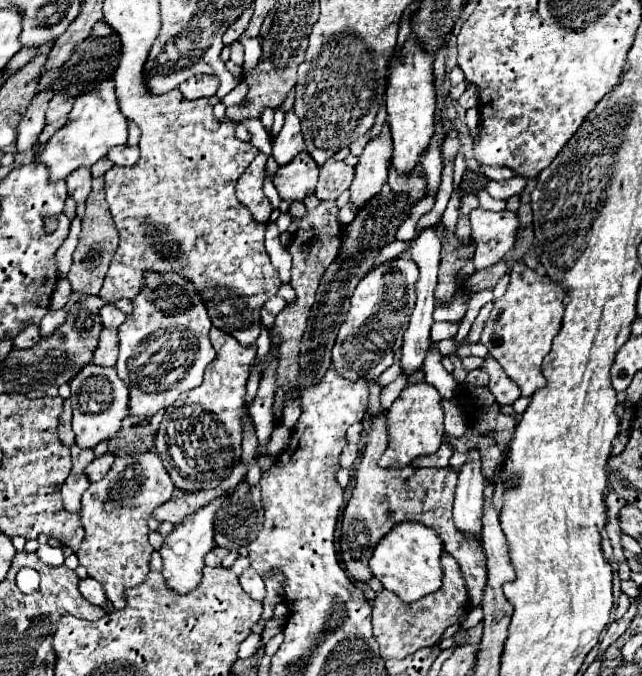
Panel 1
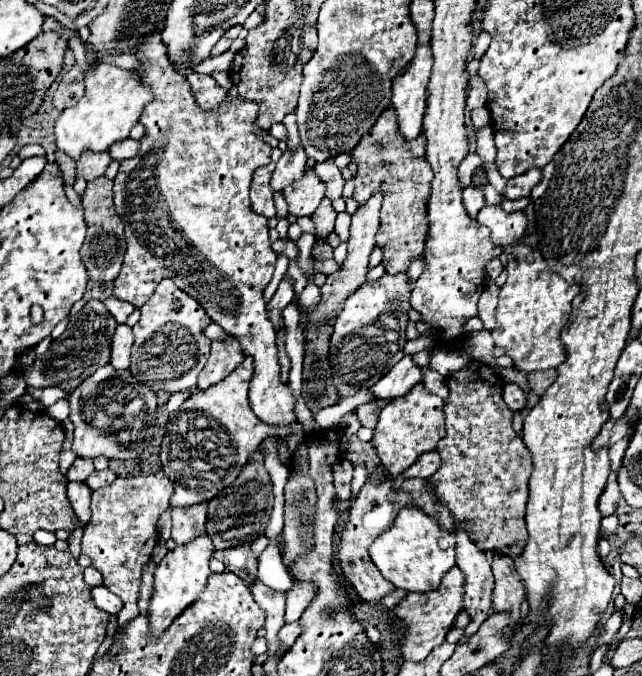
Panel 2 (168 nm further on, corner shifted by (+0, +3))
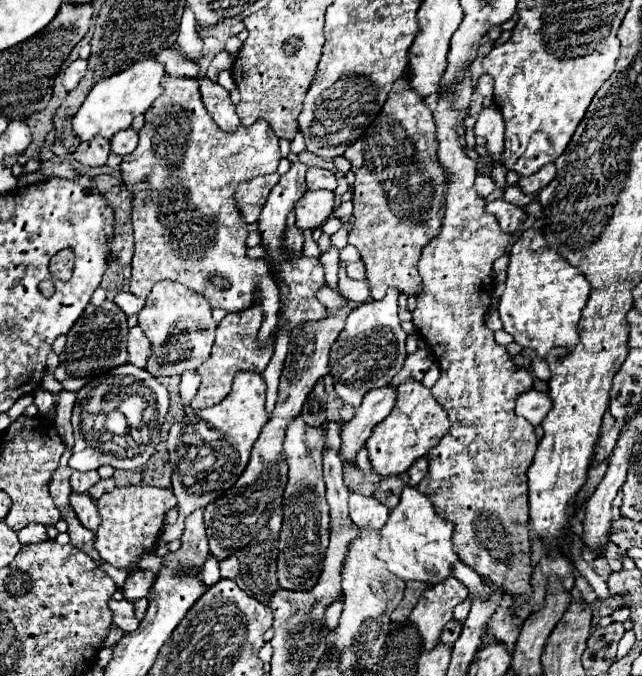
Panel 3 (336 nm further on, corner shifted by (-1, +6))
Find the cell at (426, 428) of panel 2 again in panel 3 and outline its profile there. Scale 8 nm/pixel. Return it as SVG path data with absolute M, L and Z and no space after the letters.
M410 379L402 385L398 385L396 391L398 391L398 395L396 395L394 409L390 411L388 419L384 419L380 425L376 425L372 437L366 443L370 463L372 463L374 471L382 477L402 475L404 471L408 471L408 467L416 459L426 457L428 451L432 447L436 447L436 443L440 443L440 439L450 429L448 415L442 411L440 403L432 397L430 389L426 389L422 383L416 383Z

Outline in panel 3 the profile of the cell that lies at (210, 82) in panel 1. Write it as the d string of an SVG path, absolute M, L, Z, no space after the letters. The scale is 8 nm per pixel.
M204 77L200 79L200 93L202 93L204 107L212 115L214 123L222 131L236 131L236 127L240 125L240 117L236 115L236 107L230 101L228 91L220 87L218 83L212 83L210 79Z

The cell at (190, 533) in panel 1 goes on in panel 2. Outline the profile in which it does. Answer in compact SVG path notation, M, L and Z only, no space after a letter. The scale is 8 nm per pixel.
M201 534L199 538L193 538L191 542L187 542L187 546L175 546L157 564L155 586L153 586L153 596L151 596L151 604L149 604L153 634L161 634L175 620L175 616L179 612L183 612L191 602L195 602L195 598L205 588L207 578L211 574L209 560L211 560L213 550L215 548L211 544L211 538L207 538L207 534Z

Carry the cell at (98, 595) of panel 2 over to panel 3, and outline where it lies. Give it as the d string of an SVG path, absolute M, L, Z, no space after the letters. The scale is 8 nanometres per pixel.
M126 599L122 601L110 601L108 603L110 611L112 611L112 623L122 629L124 633L130 633L130 631L136 631L140 621L134 617L134 605L132 603L126 603Z

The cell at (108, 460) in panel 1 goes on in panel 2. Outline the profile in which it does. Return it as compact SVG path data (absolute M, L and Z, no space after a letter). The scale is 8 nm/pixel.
M107 468L107 470L95 470L93 474L91 474L91 478L87 478L87 486L91 488L91 490L97 490L97 488L101 488L101 486L107 486L109 482L113 482L117 476Z

